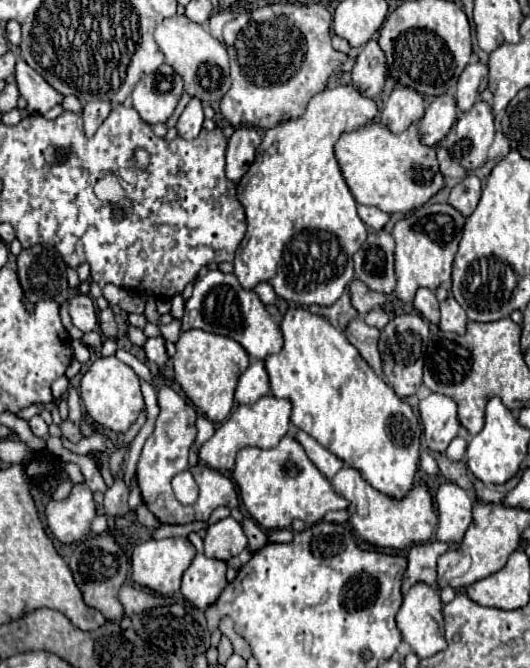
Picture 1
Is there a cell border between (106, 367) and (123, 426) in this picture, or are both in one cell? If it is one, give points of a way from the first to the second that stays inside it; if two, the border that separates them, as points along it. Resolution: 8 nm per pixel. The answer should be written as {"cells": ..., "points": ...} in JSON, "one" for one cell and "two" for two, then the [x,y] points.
{"cells":"one","points":[[115,371],[115,405]]}

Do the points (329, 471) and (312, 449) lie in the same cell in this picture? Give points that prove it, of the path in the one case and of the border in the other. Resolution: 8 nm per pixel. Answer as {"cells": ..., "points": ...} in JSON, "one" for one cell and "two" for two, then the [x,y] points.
{"cells":"one","points":[[321,461]]}

